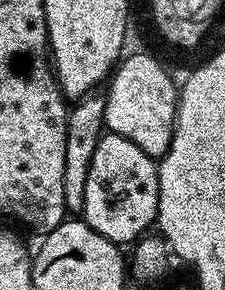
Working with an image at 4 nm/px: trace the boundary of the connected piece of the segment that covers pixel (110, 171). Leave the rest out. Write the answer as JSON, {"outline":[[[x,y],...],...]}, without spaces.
{"outline":[[[106,132],[102,135],[100,142],[96,142],[96,154],[92,154],[81,215],[92,230],[104,234],[104,238],[119,246],[133,245],[147,235],[158,218],[158,165],[155,157],[144,154],[136,142],[120,138],[120,134]]]}

